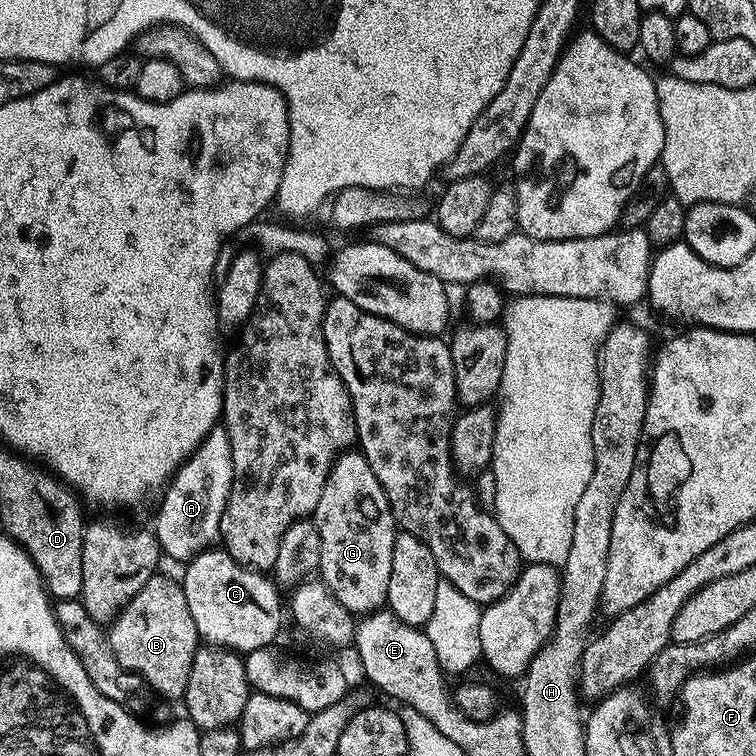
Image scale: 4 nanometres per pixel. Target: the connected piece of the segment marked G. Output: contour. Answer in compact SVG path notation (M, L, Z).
M349 450L336 457L322 498L318 498L314 519L322 538L319 579L348 612L367 614L383 609L388 602L390 561L394 558L398 525L363 452Z

